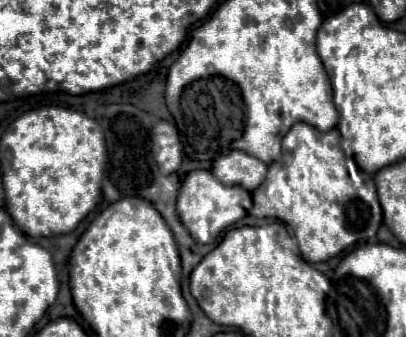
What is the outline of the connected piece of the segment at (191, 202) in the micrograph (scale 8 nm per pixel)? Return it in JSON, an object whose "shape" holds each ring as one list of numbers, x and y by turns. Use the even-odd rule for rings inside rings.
{"shape":[[198,169,187,173,182,179,176,209,182,223,198,243,212,243,220,233,228,231,246,217,248,210,241,203,252,203,251,193,240,186,222,185,210,171]]}

